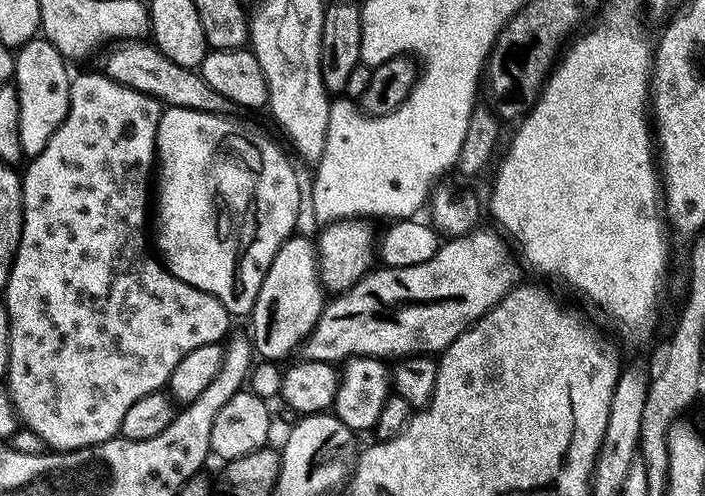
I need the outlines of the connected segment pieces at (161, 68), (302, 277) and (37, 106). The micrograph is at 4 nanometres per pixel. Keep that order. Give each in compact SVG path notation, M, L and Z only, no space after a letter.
M120 42L108 56L102 68L103 75L109 76L114 82L118 82L123 88L133 88L142 94L159 100L161 105L169 108L189 108L215 116L235 117L238 109L230 98L218 94L210 82L200 77L199 71L186 66L178 66L178 62L170 62L157 50L151 42Z
M300 235L289 236L274 254L274 262L270 262L270 270L266 270L262 290L258 290L258 298L252 307L250 339L257 357L280 360L290 355L295 348L297 351L308 339L318 322L320 311L324 309L326 292L318 273L318 248L313 241L311 244Z
M43 38L31 40L15 53L14 83L20 102L18 130L25 157L31 158L39 154L66 118L72 85L67 67L69 68L69 65L64 55L50 41Z

